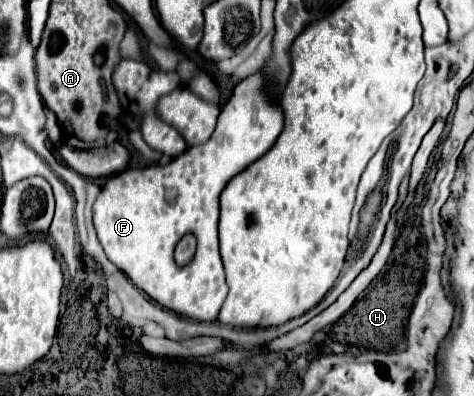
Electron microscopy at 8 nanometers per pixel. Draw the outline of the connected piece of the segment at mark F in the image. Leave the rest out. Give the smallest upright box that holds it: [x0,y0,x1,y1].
[92,72,282,322]

